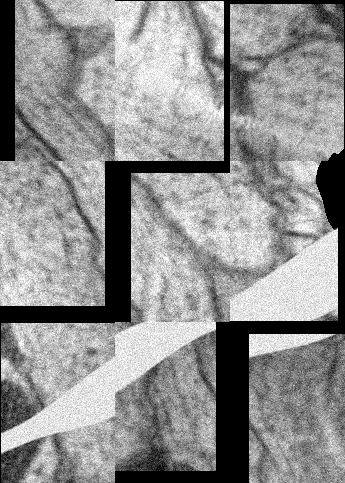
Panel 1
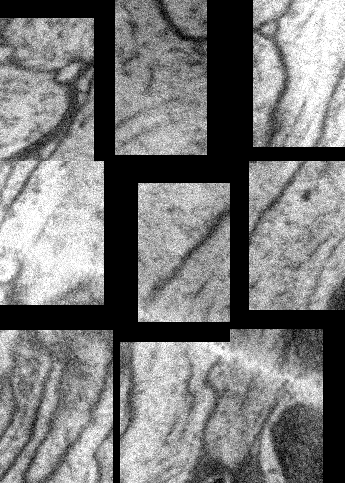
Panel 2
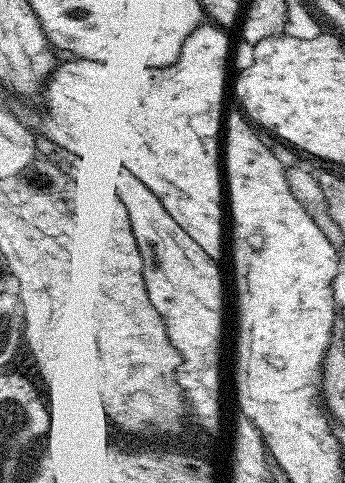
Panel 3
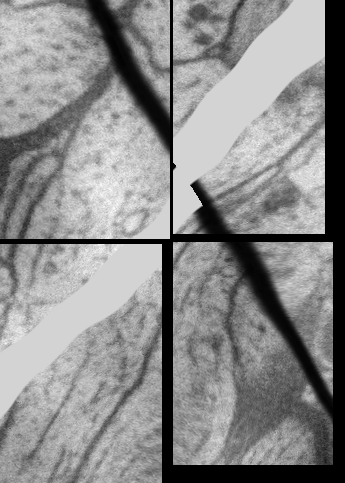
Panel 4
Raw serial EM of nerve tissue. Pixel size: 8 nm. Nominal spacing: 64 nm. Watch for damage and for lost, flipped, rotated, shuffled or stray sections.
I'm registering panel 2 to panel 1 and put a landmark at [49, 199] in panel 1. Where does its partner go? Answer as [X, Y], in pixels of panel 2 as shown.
[280, 240]

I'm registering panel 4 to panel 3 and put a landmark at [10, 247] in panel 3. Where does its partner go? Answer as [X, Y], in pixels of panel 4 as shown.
[324, 251]

